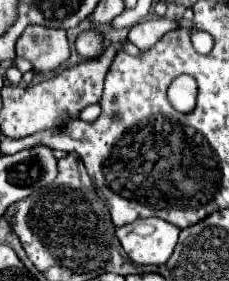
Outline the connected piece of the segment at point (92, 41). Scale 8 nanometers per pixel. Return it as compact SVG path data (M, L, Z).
M88 30L88 32L82 32L76 40L76 50L80 56L84 58L96 58L104 52L104 46L102 46L102 36L94 30Z

